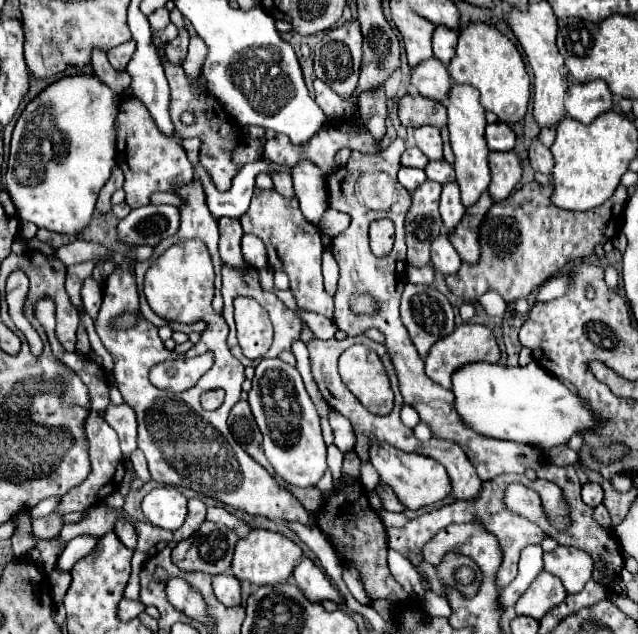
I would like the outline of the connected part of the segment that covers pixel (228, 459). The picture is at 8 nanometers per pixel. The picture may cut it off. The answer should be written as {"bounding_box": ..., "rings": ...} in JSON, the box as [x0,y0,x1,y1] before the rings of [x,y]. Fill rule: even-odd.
{"bounding_box":[95,266,313,528],"rings":[[[117,266],[103,284],[103,302],[95,318],[95,332],[99,334],[103,346],[113,356],[113,376],[123,400],[135,410],[139,434],[137,446],[143,450],[151,478],[159,484],[177,486],[177,488],[191,488],[203,496],[215,498],[217,502],[231,506],[235,510],[243,510],[251,516],[265,516],[271,520],[297,520],[303,526],[313,528],[311,514],[301,506],[301,502],[289,494],[287,490],[279,488],[279,484],[269,476],[269,472],[257,464],[245,450],[235,442],[227,428],[227,416],[233,404],[239,402],[241,384],[245,380],[243,364],[231,356],[227,348],[227,324],[225,320],[215,314],[207,320],[207,330],[201,334],[201,340],[187,351],[185,357],[201,356],[205,352],[213,352],[215,357],[212,368],[205,373],[197,384],[187,392],[175,394],[167,390],[159,390],[149,382],[149,370],[165,362],[169,358],[176,358],[173,350],[165,350],[163,342],[157,336],[157,328],[151,326],[143,316],[135,328],[125,332],[111,332],[111,320],[121,312],[139,312],[139,296],[135,286],[135,276],[131,268]],[[223,388],[225,402],[219,410],[205,412],[199,404],[199,396],[207,390]]]}

